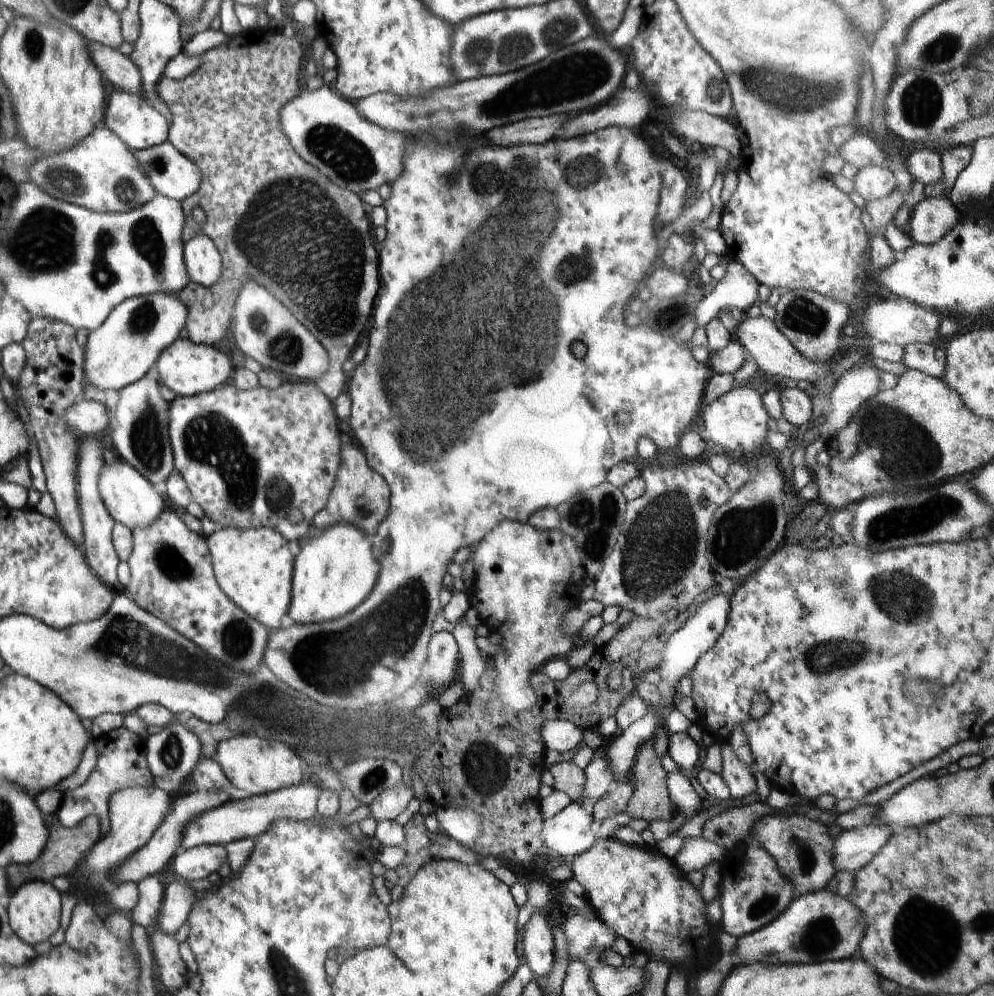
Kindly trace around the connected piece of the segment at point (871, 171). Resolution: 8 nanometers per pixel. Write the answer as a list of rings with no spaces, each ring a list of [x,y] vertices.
[[[866,165],[852,179],[855,191],[866,201],[881,199],[889,195],[895,185],[890,169],[882,165]]]

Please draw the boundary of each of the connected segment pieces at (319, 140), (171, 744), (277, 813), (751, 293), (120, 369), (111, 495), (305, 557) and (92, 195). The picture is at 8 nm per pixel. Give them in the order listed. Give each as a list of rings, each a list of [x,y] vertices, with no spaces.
[[[328,82],[318,89],[302,89],[289,103],[283,104],[279,112],[279,123],[294,152],[317,168],[322,175],[340,188],[361,196],[366,190],[376,190],[382,184],[391,185],[403,174],[403,162],[407,145],[406,134],[391,131],[370,122],[359,113],[355,102],[346,100]]]
[[[191,712],[173,714],[168,726],[145,740],[147,767],[152,775],[153,784],[167,793],[177,794],[180,784],[188,776],[191,776],[194,766],[199,763],[200,757],[202,757],[202,743],[185,723],[190,717],[194,717]]]
[[[304,774],[296,787],[282,789],[263,795],[246,796],[244,799],[231,799],[222,806],[207,810],[195,816],[187,824],[187,832],[182,832],[181,848],[191,849],[200,845],[225,845],[242,838],[257,839],[265,835],[279,821],[304,822],[317,815],[316,803],[320,789]]]
[[[732,258],[728,259],[724,276],[713,291],[697,304],[695,324],[698,328],[717,316],[720,308],[735,308],[746,311],[752,305],[759,304],[757,295],[759,282],[744,265]]]
[[[156,293],[126,299],[110,314],[100,328],[88,335],[86,344],[83,346],[84,390],[88,387],[92,390],[98,390],[98,392],[121,391],[124,387],[138,383],[145,378],[147,372],[155,366],[161,352],[180,336],[180,331],[185,327],[188,311],[185,304],[177,296],[178,294]]]
[[[117,458],[117,461],[105,463],[101,468],[101,476],[98,481],[99,492],[105,507],[109,509],[110,516],[130,530],[145,527],[152,524],[164,508],[164,496],[150,484],[146,477],[137,471],[133,465]]]
[[[351,523],[335,524],[323,533],[312,532],[305,541],[296,547],[299,553],[295,556],[292,600],[286,622],[305,625],[326,622],[326,620],[338,620],[362,604],[372,592],[380,570],[380,563],[377,559],[378,548],[373,542],[373,537],[365,535]]]
[[[103,126],[70,151],[37,159],[30,179],[57,199],[93,211],[125,213],[144,207],[159,194],[132,150],[114,131]]]

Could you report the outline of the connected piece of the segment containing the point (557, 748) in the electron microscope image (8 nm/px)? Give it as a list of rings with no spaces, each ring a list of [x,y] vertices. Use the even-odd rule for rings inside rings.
[[[556,719],[547,720],[541,728],[541,737],[547,753],[570,752],[572,748],[578,749],[583,742],[583,729],[574,723]]]

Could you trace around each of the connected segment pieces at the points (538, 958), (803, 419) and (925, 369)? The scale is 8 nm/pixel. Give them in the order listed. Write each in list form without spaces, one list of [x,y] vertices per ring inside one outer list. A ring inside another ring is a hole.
[[[545,912],[534,913],[523,929],[523,961],[536,977],[543,976],[541,978],[544,979],[552,970],[555,959],[554,937],[545,919]]]
[[[785,387],[781,390],[783,415],[794,426],[806,426],[815,419],[812,398],[800,388]]]
[[[914,343],[903,349],[903,361],[908,369],[918,369],[924,374],[941,379],[946,368],[945,350],[932,343]]]

